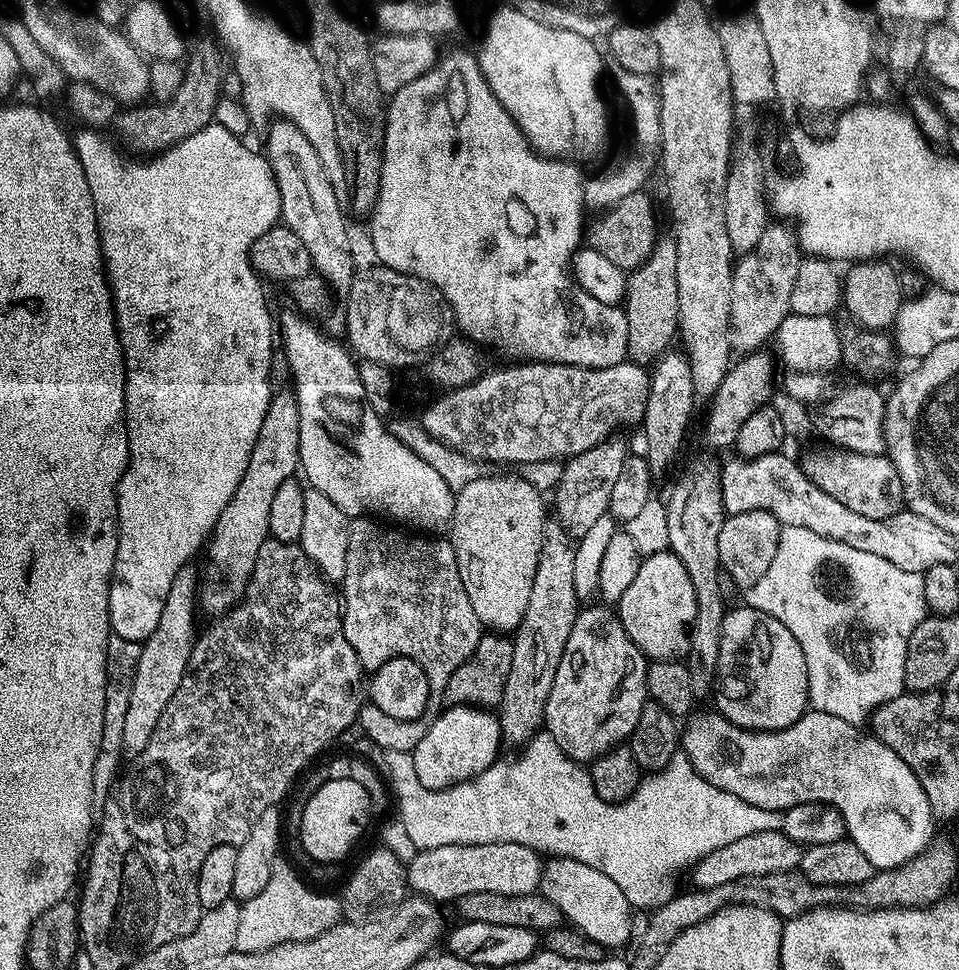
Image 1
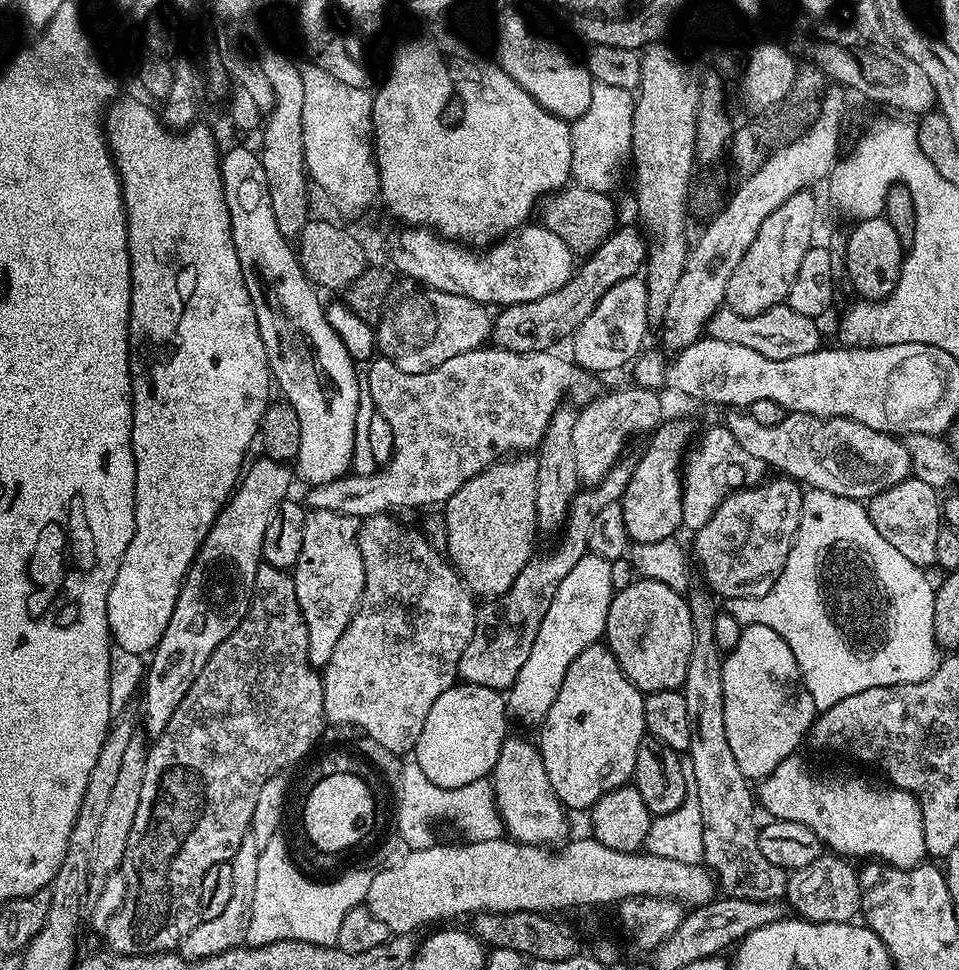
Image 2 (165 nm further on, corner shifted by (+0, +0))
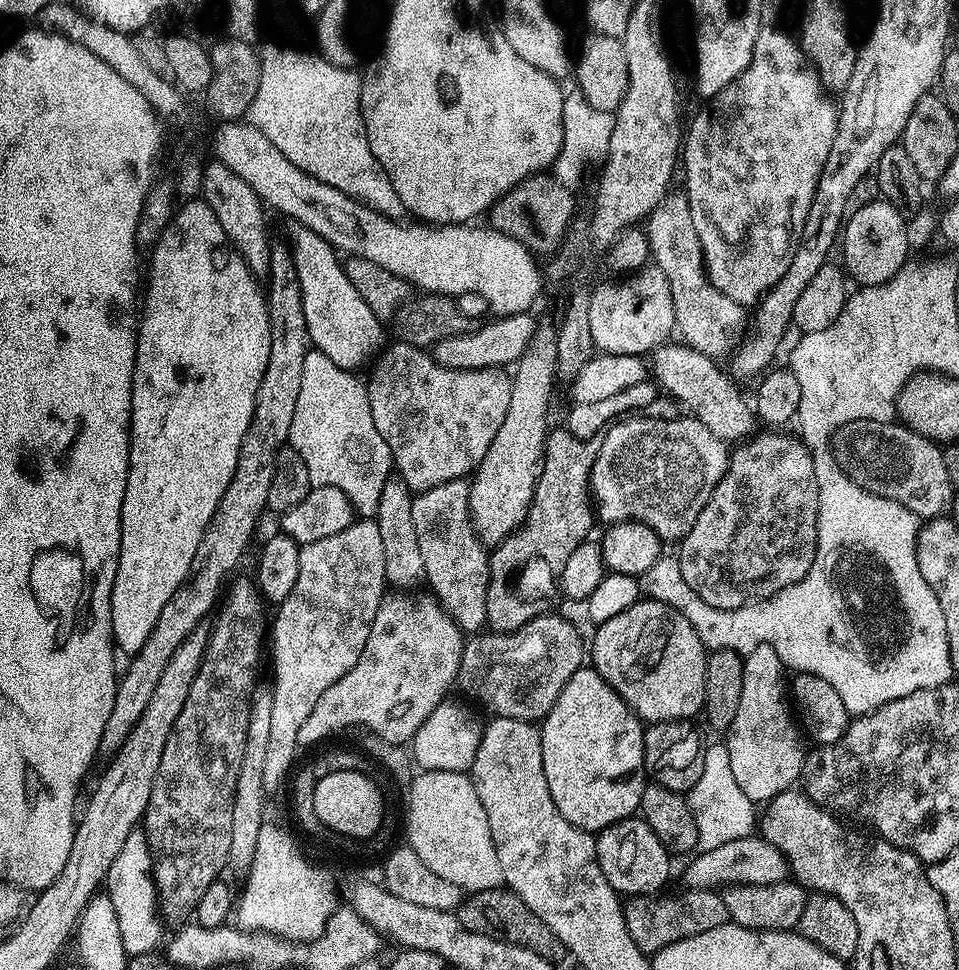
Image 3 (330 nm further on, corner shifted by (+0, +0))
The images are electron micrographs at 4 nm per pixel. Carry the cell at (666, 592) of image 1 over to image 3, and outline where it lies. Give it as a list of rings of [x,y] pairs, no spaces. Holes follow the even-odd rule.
[[[641,598],[637,600],[634,606],[630,606],[630,610],[622,610],[622,614],[614,614],[614,618],[602,622],[595,631],[596,637],[593,638],[592,644],[590,640],[591,667],[595,668],[598,674],[602,674],[602,678],[606,678],[608,685],[627,702],[633,714],[645,725],[657,724],[658,722],[670,722],[671,720],[692,720],[696,718],[696,715],[699,717],[703,713],[704,687],[706,686],[706,670],[709,653],[706,651],[704,643],[698,638],[694,626],[690,626],[690,622],[685,613],[674,610],[666,602],[658,602],[655,598]]]

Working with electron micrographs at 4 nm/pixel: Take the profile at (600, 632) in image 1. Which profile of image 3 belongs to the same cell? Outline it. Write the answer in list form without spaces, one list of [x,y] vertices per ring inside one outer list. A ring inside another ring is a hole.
[[[591,666],[579,668],[574,676],[566,683],[566,686],[562,688],[562,692],[558,694],[557,701],[554,702],[553,708],[550,709],[548,715],[543,718],[539,729],[540,737],[542,738],[542,770],[546,770],[546,786],[550,786],[550,798],[554,798],[554,806],[558,806],[558,810],[562,814],[562,818],[566,818],[566,822],[570,822],[587,832],[599,834],[606,826],[610,826],[619,820],[629,819],[639,809],[640,799],[646,787],[646,772],[644,767],[645,725],[633,714],[627,702],[608,685],[606,678],[602,678],[602,674],[596,672],[595,668]]]

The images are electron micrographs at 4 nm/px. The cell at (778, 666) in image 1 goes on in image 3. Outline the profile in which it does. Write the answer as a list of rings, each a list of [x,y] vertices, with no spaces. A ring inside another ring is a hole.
[[[760,644],[743,657],[742,698],[733,724],[726,731],[730,767],[746,797],[767,802],[789,791],[801,779],[806,747],[800,741],[802,728],[786,695],[786,669],[782,658],[768,644]]]

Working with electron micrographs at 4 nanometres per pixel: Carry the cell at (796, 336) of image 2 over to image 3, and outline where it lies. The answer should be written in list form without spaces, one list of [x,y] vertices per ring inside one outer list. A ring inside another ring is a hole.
[[[683,191],[666,192],[645,220],[644,229],[648,235],[648,247],[653,263],[662,270],[670,283],[677,333],[681,341],[712,359],[729,357],[747,331],[748,314],[743,305],[722,294],[709,282],[704,251],[690,215],[689,200]]]

